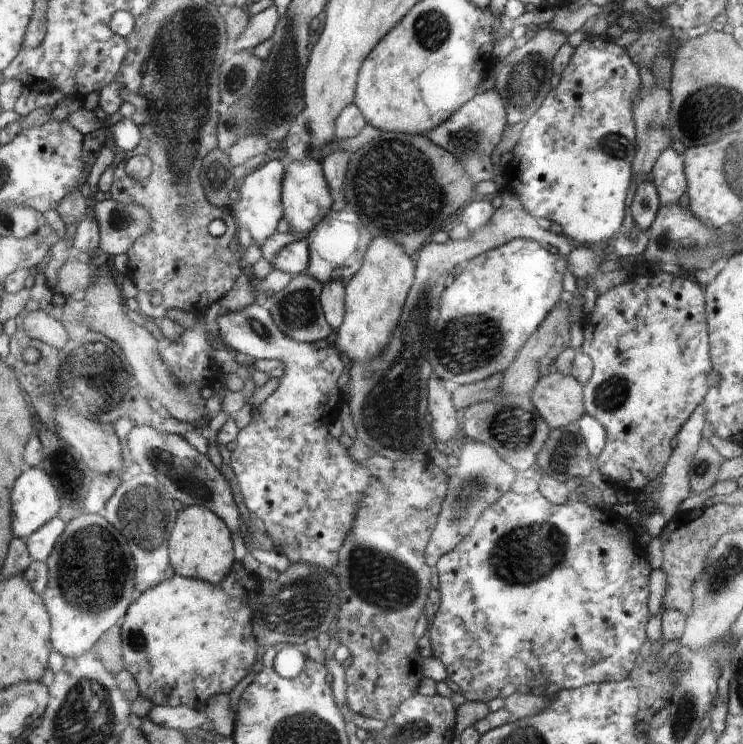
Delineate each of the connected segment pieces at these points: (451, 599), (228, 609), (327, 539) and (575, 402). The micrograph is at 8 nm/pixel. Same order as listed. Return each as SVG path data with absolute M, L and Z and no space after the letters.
M504 494L504 498L492 505L492 510L484 514L484 522L480 526L474 526L470 533L451 550L439 558L436 570L440 586L440 608L436 612L434 622L428 630L429 640L434 658L438 658L446 667L446 670L454 684L462 691L468 701L480 701L487 703L500 694L500 690L506 684L528 686L529 689L548 687L549 684L557 684L560 689L577 689L584 685L600 684L603 682L623 680L630 674L634 660L640 654L640 646L646 644L646 622L648 622L648 577L650 576L650 564L644 556L640 556L634 548L635 527L624 517L616 512L603 515L601 508L590 508L582 501L576 504L562 504L552 506L542 494L530 494L530 496L518 496L518 494Z
M237 561L235 568L231 573L228 573L224 580L211 583L201 581L200 579L191 579L179 574L175 574L172 578L164 580L160 586L154 586L152 590L144 592L144 598L136 600L136 606L132 606L132 610L128 612L126 624L122 628L123 634L123 657L125 660L126 670L132 673L133 679L136 681L139 693L144 698L147 698L154 705L168 705L177 707L180 705L189 706L193 709L204 711L207 707L208 699L215 694L231 694L234 695L244 688L246 684L254 677L254 672L257 672L261 666L260 659L260 644L256 642L252 630L252 605L250 602L256 598L257 579L253 578L249 572L244 569L242 562Z
M257 303L240 310L221 312L217 318L218 334L227 348L262 359L279 360L284 367L280 384L258 407L252 406L249 424L238 431L236 448L231 452L229 466L236 475L244 504L251 513L264 522L265 531L272 538L275 552L282 553L289 562L304 563L334 570L339 550L359 510L371 474L362 463L346 454L346 448L328 434L328 424L336 419L344 400L338 388L338 378L344 372L344 364L335 346L314 349L285 335L266 307Z
M556 370L537 382L530 399L552 430L570 425L586 413L583 384Z

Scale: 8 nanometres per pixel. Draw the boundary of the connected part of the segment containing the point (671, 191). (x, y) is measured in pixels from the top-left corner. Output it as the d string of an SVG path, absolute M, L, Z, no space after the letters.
M674 147L664 149L651 172L651 180L658 188L660 208L676 203L686 190L685 160Z

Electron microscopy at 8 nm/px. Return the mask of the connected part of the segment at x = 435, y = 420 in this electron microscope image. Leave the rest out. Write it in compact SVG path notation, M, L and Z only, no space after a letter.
M430 378L427 382L427 409L428 426L432 424L436 438L442 442L452 440L458 432L456 409L450 391L436 378Z

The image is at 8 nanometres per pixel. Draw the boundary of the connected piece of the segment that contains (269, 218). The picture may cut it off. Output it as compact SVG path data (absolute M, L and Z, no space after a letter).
M279 158L253 170L239 181L237 187L239 191L238 200L233 202L232 206L241 230L247 230L254 240L253 243L260 245L260 248L263 244L262 240L266 240L268 236L277 232L276 226L278 226L280 218L284 216L284 212L282 212L283 202L280 202L280 188L283 188L282 178L284 177L284 164Z

